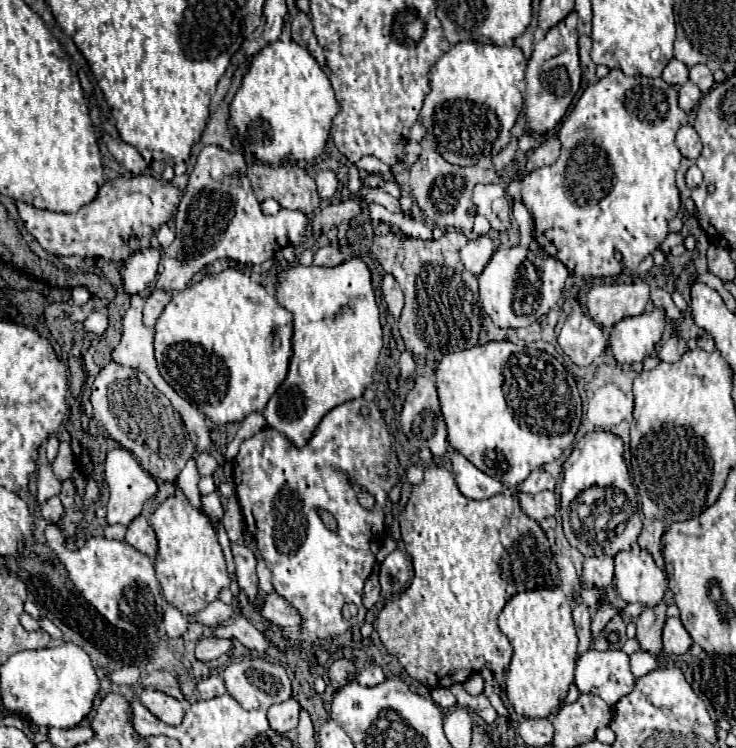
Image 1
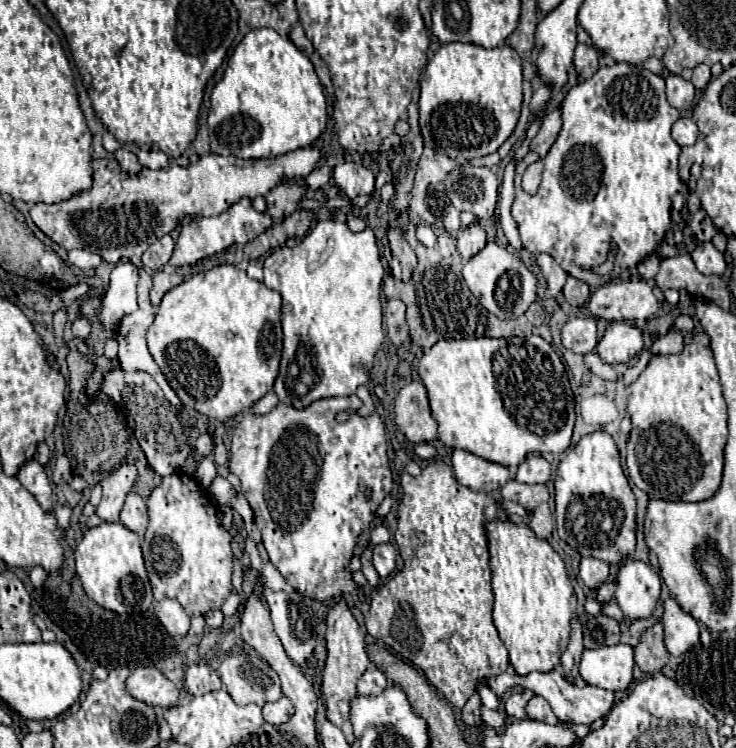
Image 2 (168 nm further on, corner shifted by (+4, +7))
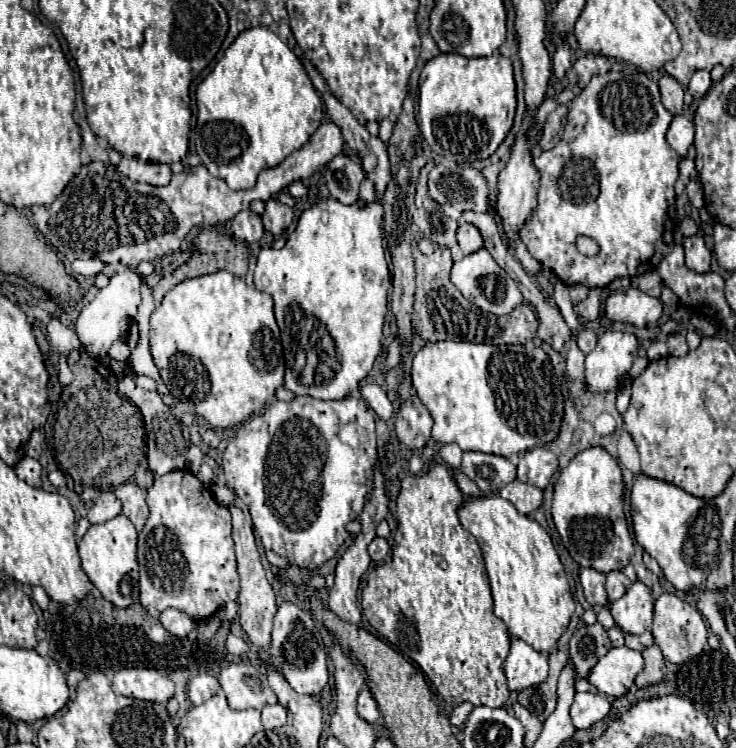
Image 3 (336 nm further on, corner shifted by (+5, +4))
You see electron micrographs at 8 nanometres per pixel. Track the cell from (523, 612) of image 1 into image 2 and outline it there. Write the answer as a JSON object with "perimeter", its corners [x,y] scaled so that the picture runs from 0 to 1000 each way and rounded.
{"perimeter":[[[686,691],[664,697],[659,707],[673,795],[670,833],[692,870],[692,886],[708,902],[749,897],[762,886],[762,876],[773,860],[776,828],[784,814],[784,798],[768,753],[760,739],[713,699],[700,699]]]}

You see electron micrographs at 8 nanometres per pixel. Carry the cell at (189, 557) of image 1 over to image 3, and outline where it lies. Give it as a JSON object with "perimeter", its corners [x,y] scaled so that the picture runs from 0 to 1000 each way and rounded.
{"perimeter":[[[255,628],[212,636],[198,658],[198,674],[204,690],[188,714],[188,754],[190,807],[201,821],[215,824],[226,813],[239,813],[261,829],[280,829],[307,805],[321,802],[326,778],[310,679],[299,676]]]}

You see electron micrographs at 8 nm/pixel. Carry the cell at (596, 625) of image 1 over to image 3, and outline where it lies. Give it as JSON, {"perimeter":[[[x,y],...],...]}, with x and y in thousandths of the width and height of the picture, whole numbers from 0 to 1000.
{"perimeter":[[[826,765],[826,767],[823,767],[826,802],[829,802],[829,805],[840,802],[840,799],[851,791],[851,786],[853,786],[856,781],[859,781],[859,778],[856,778],[845,765]]]}

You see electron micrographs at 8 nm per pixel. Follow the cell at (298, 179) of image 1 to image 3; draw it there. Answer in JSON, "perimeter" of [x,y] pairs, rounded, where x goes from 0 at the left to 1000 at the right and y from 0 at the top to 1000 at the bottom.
{"perimeter":[[[367,265],[361,270],[361,283],[356,286],[356,297],[364,310],[383,313],[394,302],[397,294],[399,294],[399,283],[394,275],[378,270],[375,265]]]}

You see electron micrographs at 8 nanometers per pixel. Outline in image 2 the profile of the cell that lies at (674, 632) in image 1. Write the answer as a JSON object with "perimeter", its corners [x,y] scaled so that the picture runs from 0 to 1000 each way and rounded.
{"perimeter":[[[914,798],[901,803],[898,833],[904,838],[904,865],[912,876],[920,878],[950,860],[947,828],[931,820]]]}

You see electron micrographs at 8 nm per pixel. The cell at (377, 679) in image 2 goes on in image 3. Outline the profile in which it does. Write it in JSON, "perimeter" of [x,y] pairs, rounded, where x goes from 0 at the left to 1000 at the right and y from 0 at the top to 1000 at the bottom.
{"perimeter":[[[500,914],[489,922],[489,930],[486,930],[486,955],[489,955],[497,965],[505,965],[505,968],[516,960],[514,939],[508,936],[505,922],[503,922],[503,917],[500,917]]]}

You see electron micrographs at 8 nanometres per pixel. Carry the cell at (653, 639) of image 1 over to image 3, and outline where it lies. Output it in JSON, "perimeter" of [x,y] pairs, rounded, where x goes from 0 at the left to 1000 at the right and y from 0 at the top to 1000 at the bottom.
{"perimeter":[[[891,861],[880,864],[872,872],[872,880],[875,880],[875,896],[864,904],[864,917],[875,920],[883,914],[894,914],[902,906],[902,893],[905,893],[905,882],[897,874],[897,866]]]}

